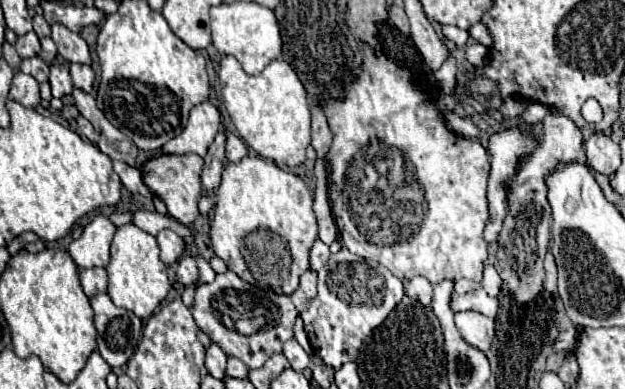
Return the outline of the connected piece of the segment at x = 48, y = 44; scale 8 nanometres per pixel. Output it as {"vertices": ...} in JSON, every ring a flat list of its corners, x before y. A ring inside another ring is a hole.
{"vertices":[[41,39,41,53,39,53,39,57,45,61,45,63,53,63,55,61,55,55,57,55,57,47,55,47,55,43,53,43,53,39]]}

